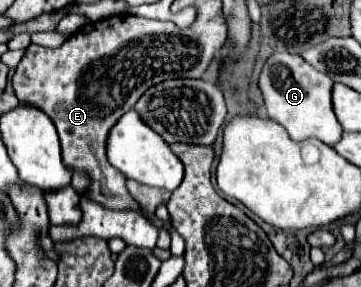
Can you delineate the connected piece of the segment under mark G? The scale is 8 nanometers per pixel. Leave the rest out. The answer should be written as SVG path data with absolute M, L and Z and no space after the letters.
M275 52L263 66L259 88L265 98L267 116L281 124L291 140L303 142L309 138L317 138L329 146L335 146L341 140L343 128L335 116L331 102L333 80L325 72L311 68L311 64L301 56Z

